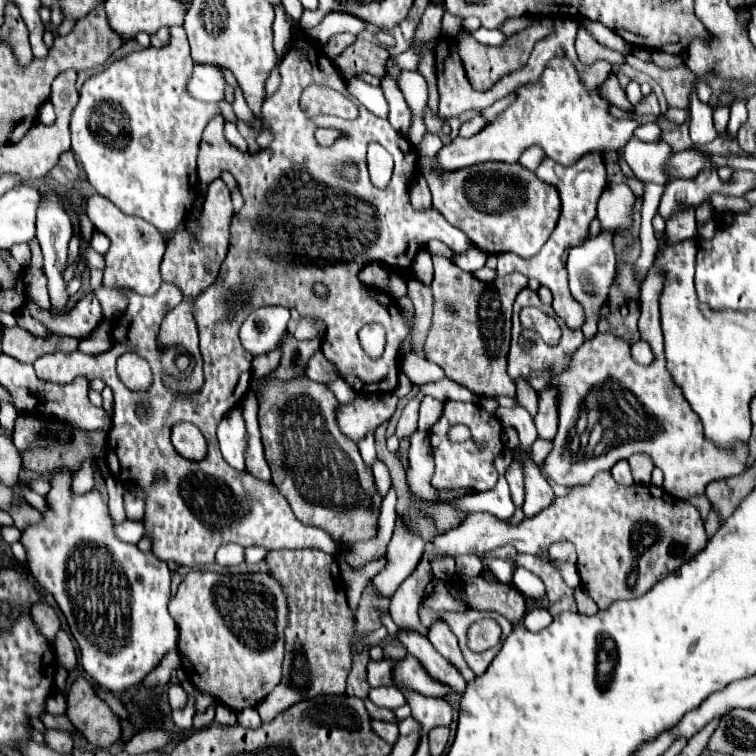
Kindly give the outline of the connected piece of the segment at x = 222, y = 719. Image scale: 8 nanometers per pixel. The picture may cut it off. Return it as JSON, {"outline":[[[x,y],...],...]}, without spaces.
{"outline":[[[217,705],[217,715],[215,715],[215,723],[219,725],[233,725],[237,721],[235,713],[223,705]]]}

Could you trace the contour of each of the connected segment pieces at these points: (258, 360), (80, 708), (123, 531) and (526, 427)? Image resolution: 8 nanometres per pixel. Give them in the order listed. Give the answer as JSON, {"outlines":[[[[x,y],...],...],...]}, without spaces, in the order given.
{"outlines":[[[[277,343],[277,347],[265,355],[255,355],[251,361],[253,367],[253,375],[255,377],[265,377],[269,375],[269,371],[273,371],[273,367],[277,367],[277,363],[281,361],[281,343]]],[[[75,679],[67,693],[67,717],[93,749],[109,749],[121,737],[117,715],[93,693],[87,679]]],[[[125,519],[123,523],[115,525],[115,533],[117,533],[119,539],[137,545],[145,537],[145,527],[143,527],[143,521],[129,521],[129,519]]],[[[519,403],[515,407],[499,407],[497,409],[497,419],[501,419],[503,425],[517,429],[519,439],[521,439],[521,447],[515,449],[513,453],[517,455],[527,455],[529,447],[533,445],[533,441],[537,439],[537,431],[533,425],[533,417],[529,415],[529,411],[525,407],[521,407]]]]}

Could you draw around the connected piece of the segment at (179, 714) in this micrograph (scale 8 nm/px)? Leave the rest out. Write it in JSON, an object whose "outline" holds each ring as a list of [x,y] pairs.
{"outline":[[[189,695],[185,707],[173,711],[173,721],[175,721],[175,725],[177,725],[179,729],[183,729],[183,731],[185,731],[185,729],[191,729],[191,725],[193,725],[193,715],[195,715],[195,713],[197,713],[197,711],[195,711],[195,697]]]}

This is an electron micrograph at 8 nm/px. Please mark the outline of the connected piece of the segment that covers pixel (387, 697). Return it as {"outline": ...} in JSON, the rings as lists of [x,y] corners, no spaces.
{"outline":[[[377,687],[369,691],[369,699],[385,709],[397,709],[401,705],[405,705],[405,697],[397,687]]]}

